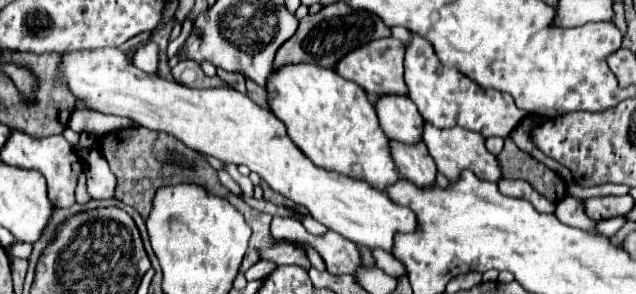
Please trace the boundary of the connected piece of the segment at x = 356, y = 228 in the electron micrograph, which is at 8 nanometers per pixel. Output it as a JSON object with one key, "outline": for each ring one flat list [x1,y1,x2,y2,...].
{"outline":[[119,48,75,50,63,54,59,82,67,84,75,102,85,102,87,110,129,118,143,128,167,132,193,150,225,164,245,164,251,172,257,172,271,190,303,204,317,222,365,248,383,248,389,252,395,232,413,232,417,226,411,210,395,206,369,182,315,166,291,142,279,118,231,86,205,90,187,88,179,82,135,68]]}

